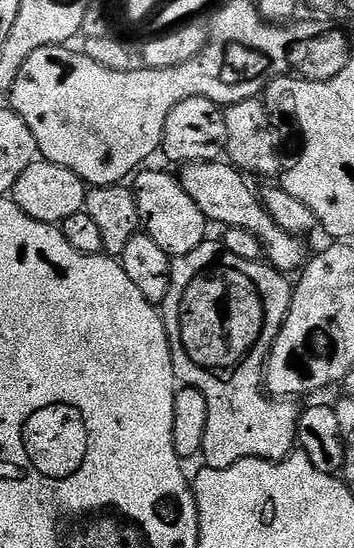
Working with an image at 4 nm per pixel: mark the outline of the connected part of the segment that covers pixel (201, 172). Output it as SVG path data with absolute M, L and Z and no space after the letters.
M228 161L216 163L186 163L180 168L179 178L183 189L191 193L191 201L199 205L210 224L222 223L222 228L238 227L255 233L261 239L263 255L282 273L300 272L307 262L305 247L300 238L275 225L265 211L264 202L249 188L250 180Z

